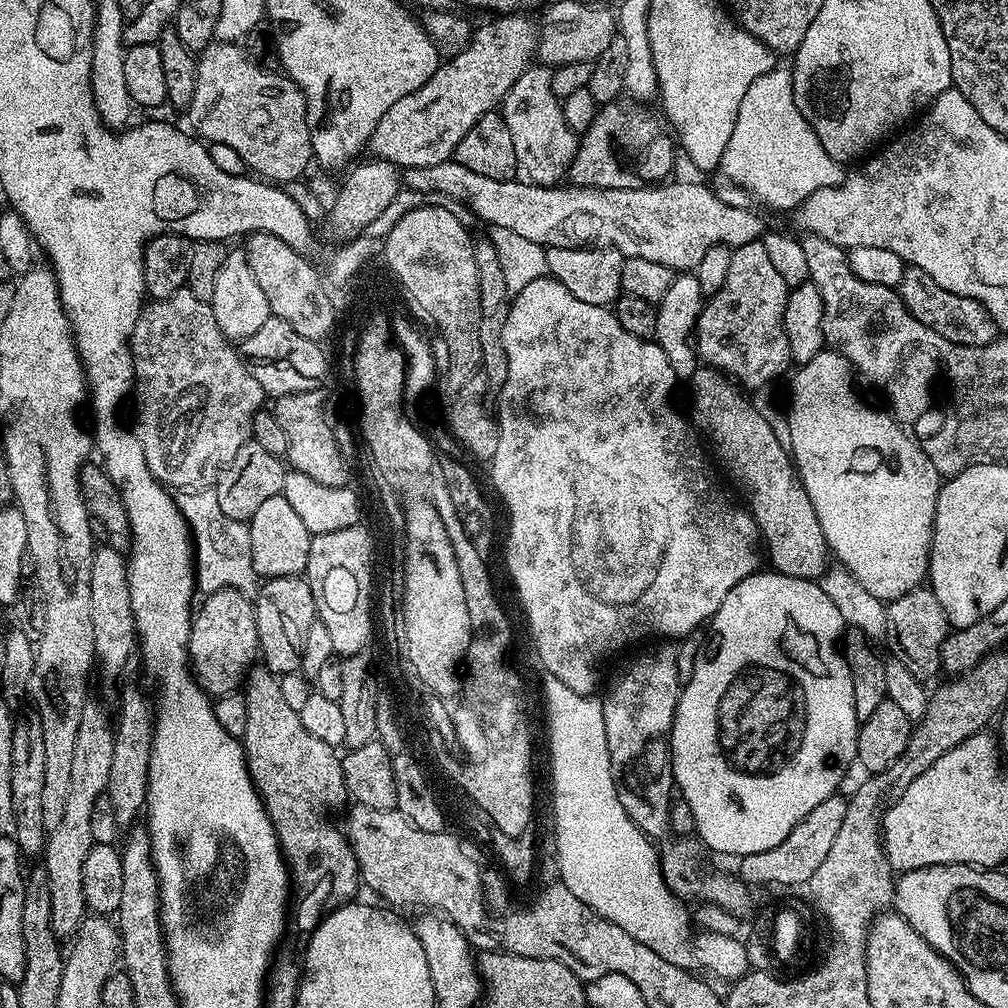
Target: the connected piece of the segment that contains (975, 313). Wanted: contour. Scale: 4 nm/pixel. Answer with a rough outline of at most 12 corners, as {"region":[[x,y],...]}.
{"region":[[905,267],[898,295],[922,326],[962,346],[997,339],[974,298]]}

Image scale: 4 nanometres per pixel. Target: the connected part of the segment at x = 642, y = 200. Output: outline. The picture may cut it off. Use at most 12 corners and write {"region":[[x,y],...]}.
{"region":[[455,158],[402,180],[548,248],[694,270],[763,218],[704,184],[519,184]]}

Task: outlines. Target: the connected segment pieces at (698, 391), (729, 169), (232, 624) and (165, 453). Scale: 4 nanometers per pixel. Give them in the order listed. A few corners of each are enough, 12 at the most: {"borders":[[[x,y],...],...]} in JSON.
{"borders":[[[697,367],[691,423],[744,483],[771,567],[816,580],[818,514],[751,399]],[[780,66],[744,92],[723,179],[789,210],[845,177]],[[238,588],[203,597],[188,639],[209,697],[235,692],[258,660],[256,610]],[[181,290],[132,331],[134,433],[169,489],[211,489],[266,400]]]}

